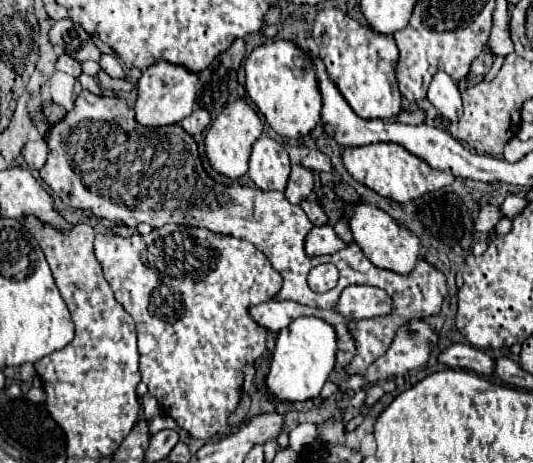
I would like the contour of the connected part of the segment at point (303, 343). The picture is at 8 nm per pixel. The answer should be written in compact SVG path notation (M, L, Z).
M297 318L277 336L275 350L271 356L269 374L265 378L267 390L275 396L277 402L307 402L319 396L323 384L335 368L335 332L333 328L319 318Z

